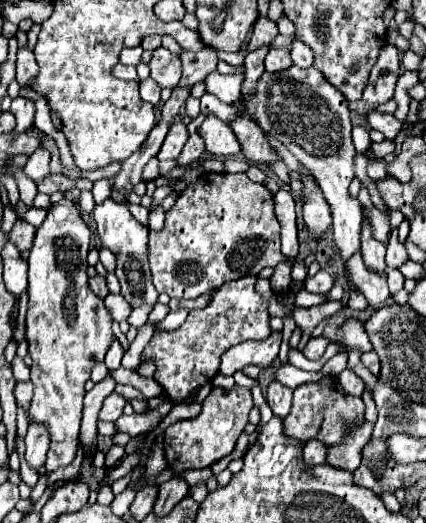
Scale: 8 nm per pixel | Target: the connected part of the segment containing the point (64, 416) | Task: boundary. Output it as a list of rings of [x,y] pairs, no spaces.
[[[62,199],[48,209],[48,217],[36,229],[34,245],[28,257],[28,317],[26,317],[26,343],[28,353],[32,357],[32,385],[34,395],[30,403],[30,417],[32,423],[44,423],[50,431],[50,451],[46,461],[46,473],[40,475],[38,483],[32,489],[30,499],[38,500],[48,483],[48,475],[60,467],[68,467],[78,451],[78,431],[82,419],[82,399],[86,395],[86,381],[90,379],[90,369],[94,361],[104,359],[110,341],[112,341],[112,317],[104,307],[104,301],[98,299],[92,289],[88,287],[88,245],[90,245],[90,231],[80,217],[78,207]]]

